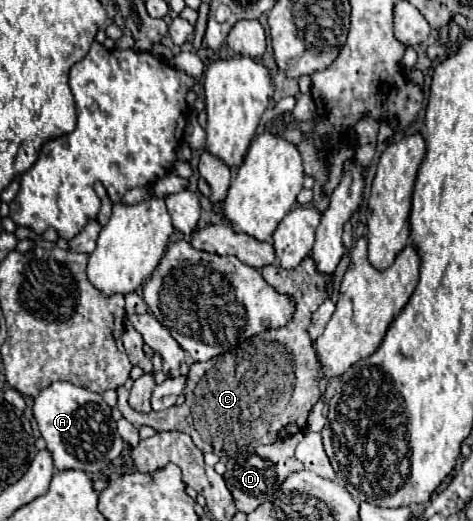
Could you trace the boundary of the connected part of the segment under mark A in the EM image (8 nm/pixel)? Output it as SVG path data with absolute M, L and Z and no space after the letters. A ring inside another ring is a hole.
M52 382L34 398L32 412L56 470L84 470L96 474L122 454L124 440L116 430L112 410L96 392L70 382Z

